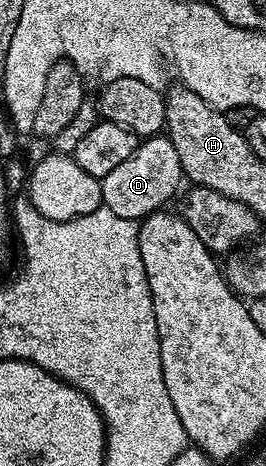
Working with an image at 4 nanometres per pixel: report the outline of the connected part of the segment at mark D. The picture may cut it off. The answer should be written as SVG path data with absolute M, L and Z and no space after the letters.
M165 134L148 136L121 162L121 166L109 170L101 178L102 205L113 210L118 217L142 221L143 217L152 212L160 211L175 196L179 183L184 183L185 177L181 158L177 158L177 150L173 150L173 142Z

